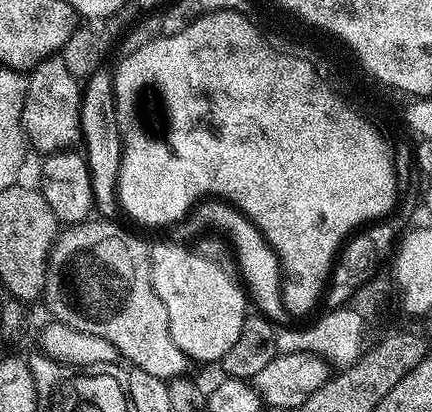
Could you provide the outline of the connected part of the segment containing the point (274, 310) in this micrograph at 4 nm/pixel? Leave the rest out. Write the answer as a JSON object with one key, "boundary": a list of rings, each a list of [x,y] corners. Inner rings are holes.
{"boundary":[[[209,199],[201,201],[181,222],[177,223],[176,231],[179,239],[194,236],[204,230],[220,230],[229,232],[232,242],[236,248],[235,263],[241,283],[244,285],[247,297],[253,307],[269,319],[276,326],[287,325],[292,316],[284,308],[281,293],[282,273],[281,265],[263,237],[262,232],[255,228],[251,222],[237,210],[237,207],[226,203],[221,199]],[[255,304],[255,306],[254,306]]]}

